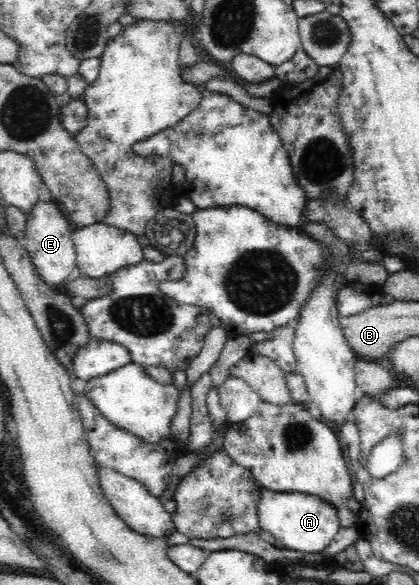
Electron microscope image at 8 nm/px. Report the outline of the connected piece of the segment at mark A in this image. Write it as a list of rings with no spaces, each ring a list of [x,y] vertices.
[[[260,486],[259,490],[261,490],[259,501],[257,501],[259,526],[263,531],[267,531],[275,537],[276,547],[279,549],[293,549],[293,551],[301,551],[301,553],[319,553],[333,541],[338,529],[341,529],[338,511],[316,495],[298,491],[275,493],[263,486]]]

